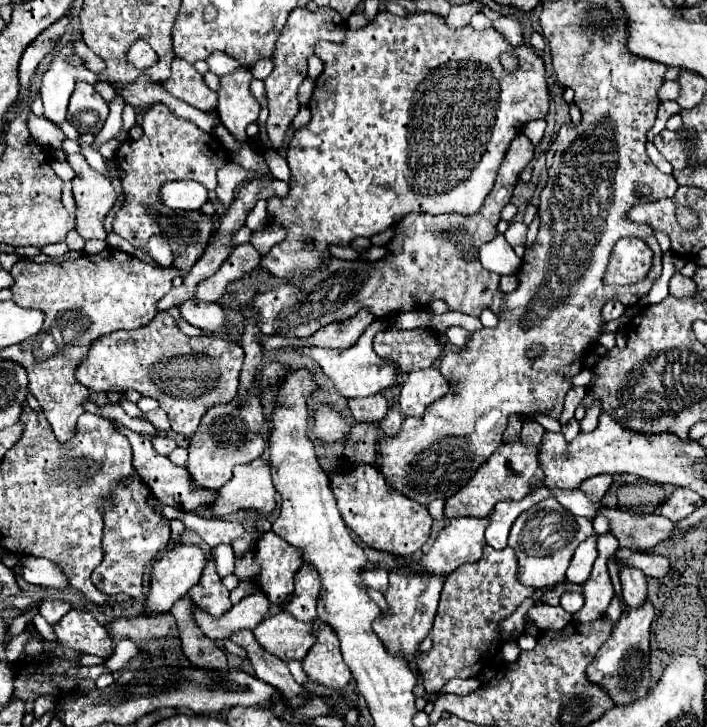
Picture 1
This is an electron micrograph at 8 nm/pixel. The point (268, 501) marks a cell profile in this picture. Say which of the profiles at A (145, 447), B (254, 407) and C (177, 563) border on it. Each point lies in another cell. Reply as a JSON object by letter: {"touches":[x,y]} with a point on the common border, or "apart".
{"A":{"touches":[213,499]},"B":{"touches":[234,467]},"C":"apart"}

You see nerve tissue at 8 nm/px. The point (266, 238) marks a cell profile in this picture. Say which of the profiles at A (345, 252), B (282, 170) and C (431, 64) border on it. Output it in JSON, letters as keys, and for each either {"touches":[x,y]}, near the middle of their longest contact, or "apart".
{"A":"apart","B":"apart","C":{"touches":[278,241]}}

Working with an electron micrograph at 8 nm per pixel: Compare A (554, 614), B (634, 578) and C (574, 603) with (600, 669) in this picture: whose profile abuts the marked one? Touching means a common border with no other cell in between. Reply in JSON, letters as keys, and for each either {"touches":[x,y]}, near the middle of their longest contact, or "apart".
{"A":"apart","B":{"touches":[639,607]},"C":"apart"}

